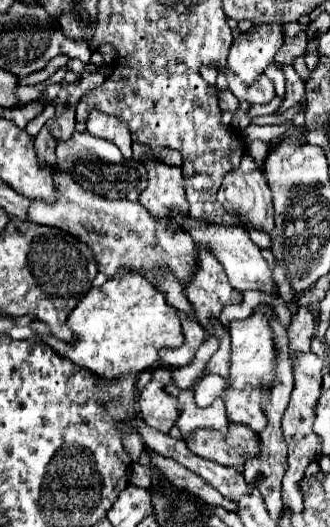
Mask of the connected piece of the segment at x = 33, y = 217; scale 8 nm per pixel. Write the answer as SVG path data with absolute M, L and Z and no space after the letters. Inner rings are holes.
M55 171L53 181L57 191L55 201L31 201L31 209L27 211L29 221L59 227L63 231L69 231L83 243L91 245L101 273L113 277L113 273L121 265L143 269L151 269L155 265L169 265L181 279L181 283L191 277L191 271L195 269L197 251L195 243L185 231L175 233L167 221L155 221L139 203L131 203L125 199L111 201L101 195L95 195L93 191L83 189L69 173Z

